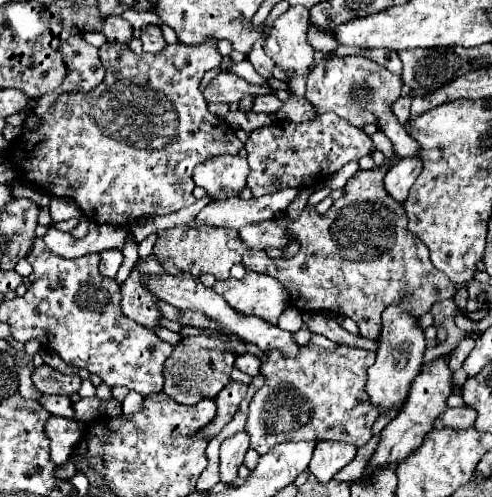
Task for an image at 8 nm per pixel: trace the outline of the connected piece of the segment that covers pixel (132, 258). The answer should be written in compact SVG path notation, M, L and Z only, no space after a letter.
M129 235L128 239L122 249L123 263L115 277L116 281L121 285L129 276L132 268L139 259L138 242L133 235Z

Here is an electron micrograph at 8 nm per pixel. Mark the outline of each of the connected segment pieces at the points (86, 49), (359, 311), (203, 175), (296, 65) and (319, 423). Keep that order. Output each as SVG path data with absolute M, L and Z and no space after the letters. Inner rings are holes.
M71 35L59 47L59 53L63 55L67 77L57 89L57 93L54 92L56 97L61 93L73 93L73 91L85 93L103 81L105 69L99 59L99 49L85 43L81 35Z
M377 167L373 171L357 171L345 185L345 193L337 199L327 213L317 213L313 207L305 207L297 219L291 219L287 213L277 213L273 219L251 223L239 229L239 239L249 247L249 253L243 255L243 267L257 273L267 273L281 281L287 289L291 303L299 311L325 311L337 317L349 317L357 323L359 333L365 339L377 339L381 335L381 313L389 305L399 305L407 315L421 317L435 303L451 299L455 287L447 281L447 275L433 267L429 261L429 249L407 229L407 217L403 205L391 201L383 189L383 177L387 169ZM291 239L299 241L301 249L291 259L269 259L265 249L285 247Z
M219 155L199 163L193 171L195 185L203 187L213 199L235 197L245 187L247 159L239 155Z
M291 5L281 17L277 17L267 31L263 43L265 53L283 69L295 73L305 73L313 63L315 49L307 41L309 29L309 9L301 5Z
M313 343L301 347L297 357L287 357L277 349L265 351L265 361L261 361L259 369L265 383L251 399L245 423L251 447L257 453L267 453L273 445L287 441L333 439L359 447L373 437L371 427L379 417L379 407L369 401L365 383L367 369L375 363L375 353L347 345L337 345L335 349L345 349L345 355Z

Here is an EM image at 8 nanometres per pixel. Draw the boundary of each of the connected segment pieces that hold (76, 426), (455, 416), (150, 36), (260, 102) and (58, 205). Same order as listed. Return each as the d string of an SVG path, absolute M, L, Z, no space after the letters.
M51 415L45 425L45 432L51 439L51 461L61 465L73 453L76 445L84 433L85 426L78 421L58 415Z
M463 405L463 407L447 407L443 417L437 421L437 429L443 429L443 427L471 427L475 425L475 409L471 405Z
M147 25L141 29L141 41L143 41L143 51L149 51L149 53L157 53L157 51L163 51L167 47L163 35L161 35L161 29L157 25Z
M269 95L269 97L255 97L253 99L253 105L251 105L251 111L253 113L277 113L277 109L281 107L281 99L277 99L275 95Z
M51 197L49 209L51 209L51 217L53 217L55 223L67 221L67 219L71 219L71 217L81 217L79 207L75 207L73 201L63 201L63 199L59 199L59 197Z

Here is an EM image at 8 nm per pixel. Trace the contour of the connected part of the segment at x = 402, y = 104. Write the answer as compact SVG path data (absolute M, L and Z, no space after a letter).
M399 97L395 103L393 103L393 115L405 123L409 119L409 107L411 107L411 97Z

